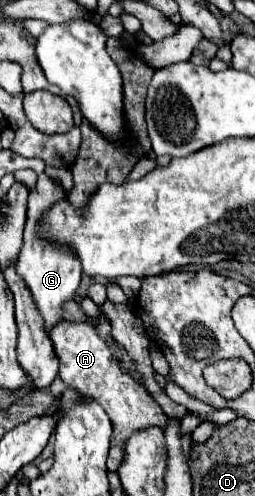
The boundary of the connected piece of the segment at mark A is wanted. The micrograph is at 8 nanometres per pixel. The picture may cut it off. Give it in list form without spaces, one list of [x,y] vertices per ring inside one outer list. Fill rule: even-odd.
[[[63,320],[59,322],[59,326],[55,326],[55,330],[51,330],[49,338],[53,340],[57,358],[61,362],[59,366],[61,380],[69,384],[71,388],[75,388],[77,392],[85,396],[93,396],[111,418],[113,436],[111,436],[111,448],[109,448],[109,458],[107,458],[107,470],[115,472],[123,460],[125,440],[141,428],[149,428],[149,426],[163,428],[167,422],[167,416],[163,414],[159,404],[147,394],[147,390],[143,390],[143,386],[139,386],[129,374],[125,374],[119,368],[119,362],[115,360],[107,344],[99,338],[99,334],[95,332],[91,324],[85,324],[85,322],[75,324],[75,322]]]

